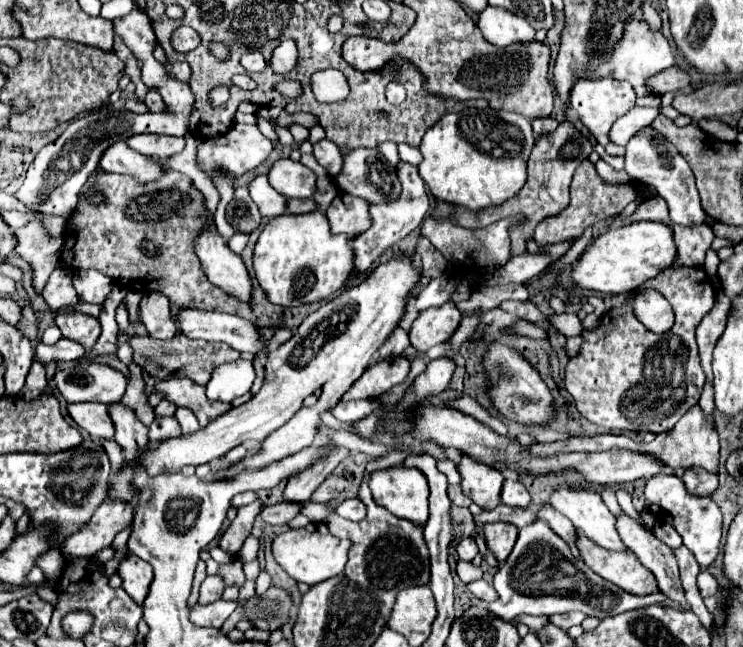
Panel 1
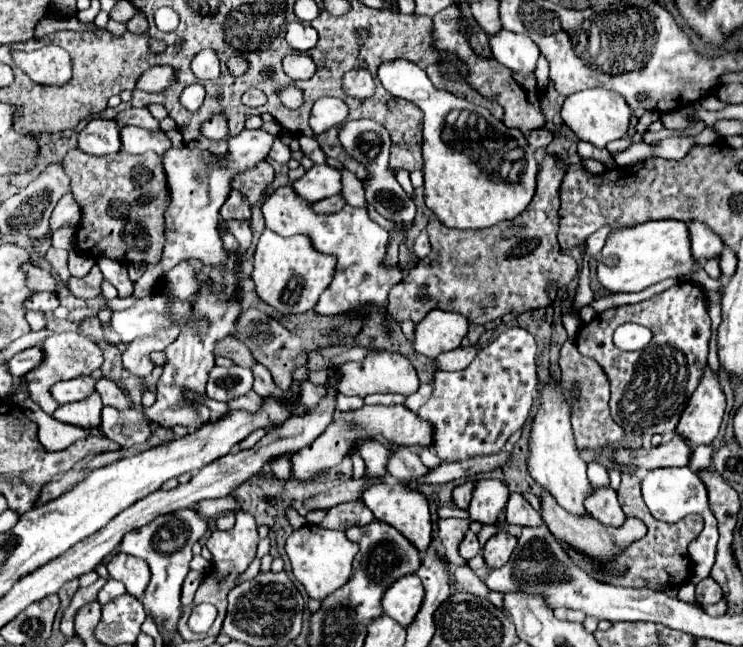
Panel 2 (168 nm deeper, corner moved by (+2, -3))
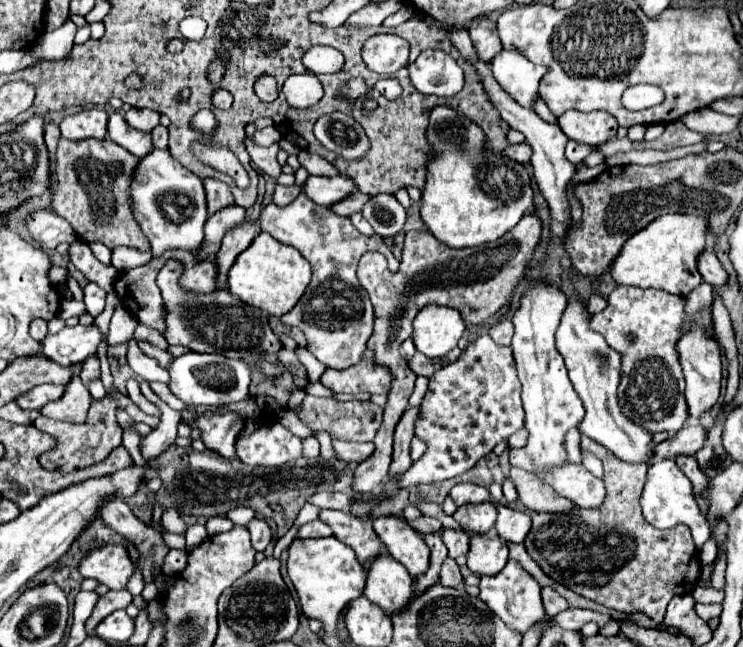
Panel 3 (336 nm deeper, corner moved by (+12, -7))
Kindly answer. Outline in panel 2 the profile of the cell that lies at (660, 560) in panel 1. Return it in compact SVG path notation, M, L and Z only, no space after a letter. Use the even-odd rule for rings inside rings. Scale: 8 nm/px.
M592 486L590 496L586 496L586 510L592 512L592 516L602 524L620 526L626 520L620 502L616 498L616 490L612 486L604 486L604 488Z

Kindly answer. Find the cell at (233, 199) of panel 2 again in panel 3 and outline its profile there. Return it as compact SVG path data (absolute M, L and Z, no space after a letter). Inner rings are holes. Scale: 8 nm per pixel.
M204 180L204 188L206 188L206 198L208 198L208 214L212 216L214 212L234 206L234 196L228 188L228 184L218 182L218 180Z

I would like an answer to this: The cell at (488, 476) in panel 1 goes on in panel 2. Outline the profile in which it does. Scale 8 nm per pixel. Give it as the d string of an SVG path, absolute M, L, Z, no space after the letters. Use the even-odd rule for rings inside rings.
M478 480L474 498L468 508L470 518L480 524L494 524L498 520L498 514L506 506L508 496L508 486L500 480Z

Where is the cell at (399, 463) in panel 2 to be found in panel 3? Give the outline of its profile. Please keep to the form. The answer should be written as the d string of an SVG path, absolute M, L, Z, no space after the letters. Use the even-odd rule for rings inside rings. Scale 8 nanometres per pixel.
M332 440L336 454L346 462L364 462L374 454L374 442L342 442Z

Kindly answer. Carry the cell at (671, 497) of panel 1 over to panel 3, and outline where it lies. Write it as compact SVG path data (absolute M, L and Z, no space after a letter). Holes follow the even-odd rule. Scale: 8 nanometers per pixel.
M662 460L648 468L640 506L642 506L644 520L648 524L652 524L654 528L672 528L678 524L688 526L692 530L696 550L702 550L704 542L710 538L710 528L708 528L706 520L700 516L696 502L692 500L692 484L688 484L688 478L684 476L684 472L680 472L680 468L676 466L674 460Z

